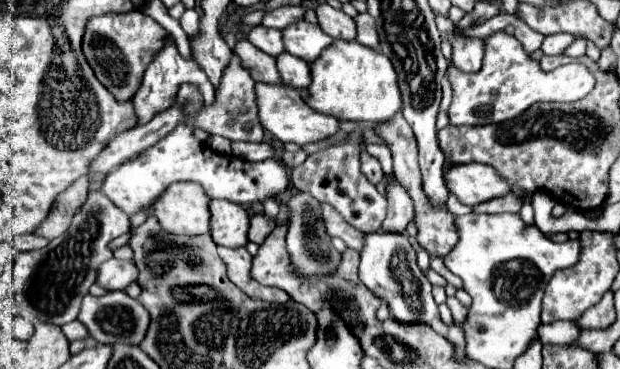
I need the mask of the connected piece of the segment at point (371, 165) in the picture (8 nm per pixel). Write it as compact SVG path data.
M362 151L362 155L360 155L360 165L362 165L362 173L370 179L370 183L378 185L378 183L384 179L384 173L382 173L382 169L380 169L378 159L374 159L374 157L368 155L366 151Z

